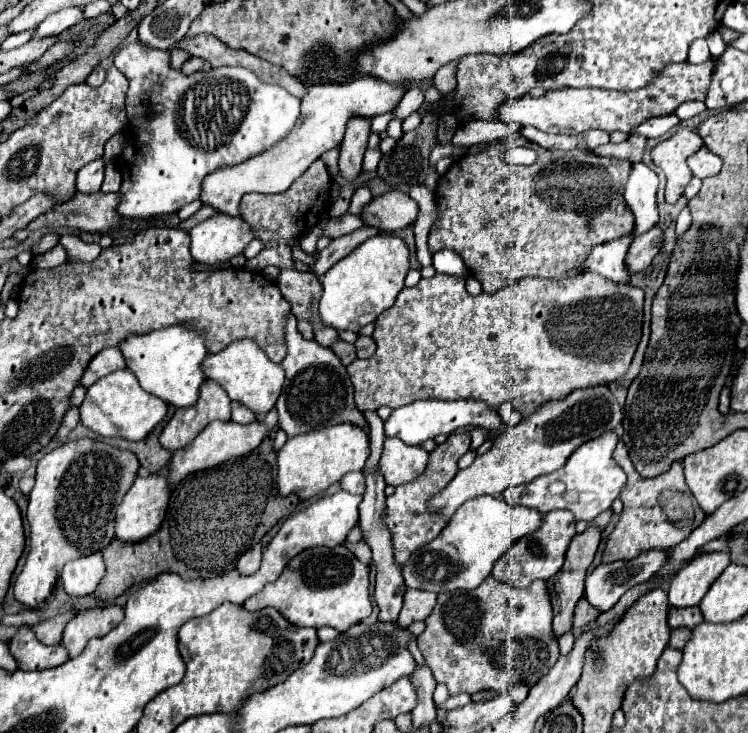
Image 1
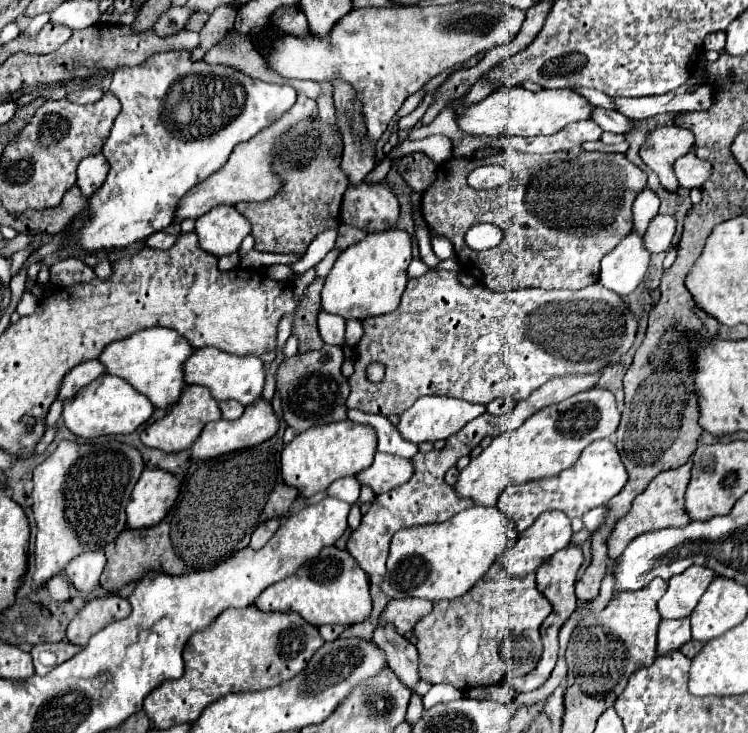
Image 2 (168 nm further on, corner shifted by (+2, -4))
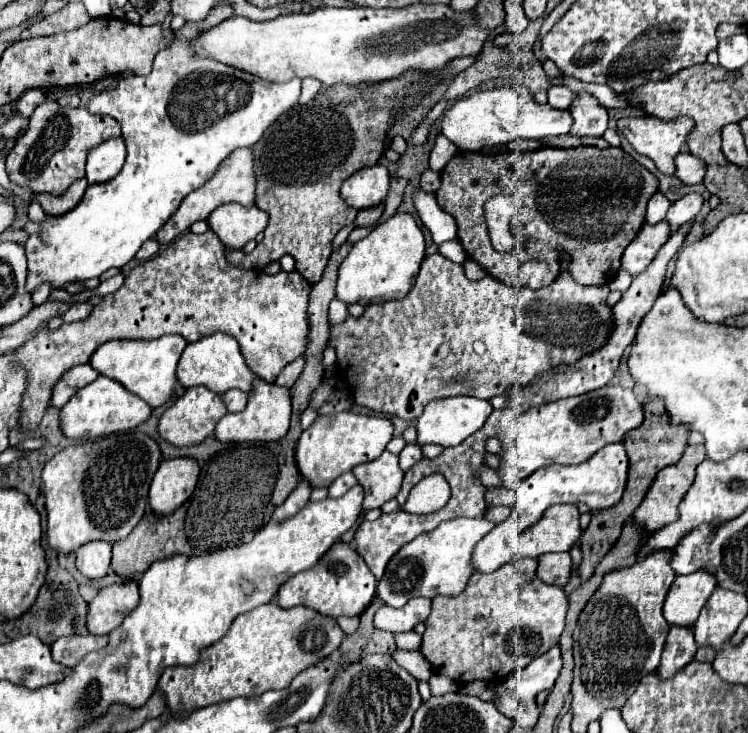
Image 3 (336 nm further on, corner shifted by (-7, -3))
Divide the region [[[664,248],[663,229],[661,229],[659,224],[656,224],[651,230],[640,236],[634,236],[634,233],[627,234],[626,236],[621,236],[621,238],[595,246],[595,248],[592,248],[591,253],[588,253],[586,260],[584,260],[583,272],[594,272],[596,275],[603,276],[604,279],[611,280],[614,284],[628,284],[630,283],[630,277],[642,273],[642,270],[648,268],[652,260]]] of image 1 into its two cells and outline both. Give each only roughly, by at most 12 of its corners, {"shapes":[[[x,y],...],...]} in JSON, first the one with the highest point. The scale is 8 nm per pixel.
{"shapes":[[[659,224],[634,236],[626,256],[629,275],[642,273],[664,248]],[[634,233],[595,246],[583,272],[630,283],[626,256]]]}

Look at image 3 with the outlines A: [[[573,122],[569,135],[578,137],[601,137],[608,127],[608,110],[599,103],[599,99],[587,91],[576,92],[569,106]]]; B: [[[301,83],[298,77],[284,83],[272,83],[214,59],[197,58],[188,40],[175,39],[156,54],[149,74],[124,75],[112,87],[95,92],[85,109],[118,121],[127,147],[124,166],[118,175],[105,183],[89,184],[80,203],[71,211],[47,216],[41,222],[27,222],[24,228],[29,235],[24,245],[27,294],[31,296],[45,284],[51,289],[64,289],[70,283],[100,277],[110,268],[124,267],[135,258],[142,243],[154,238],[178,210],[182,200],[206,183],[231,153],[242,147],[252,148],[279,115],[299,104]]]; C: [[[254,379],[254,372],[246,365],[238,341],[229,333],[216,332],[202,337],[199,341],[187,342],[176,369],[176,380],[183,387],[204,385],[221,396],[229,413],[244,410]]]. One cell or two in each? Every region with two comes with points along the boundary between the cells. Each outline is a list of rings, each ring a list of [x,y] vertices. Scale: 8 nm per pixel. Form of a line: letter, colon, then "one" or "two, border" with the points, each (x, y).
A: one
B: one
C: two, border (246, 394), (240, 388), (230, 388), (221, 396)

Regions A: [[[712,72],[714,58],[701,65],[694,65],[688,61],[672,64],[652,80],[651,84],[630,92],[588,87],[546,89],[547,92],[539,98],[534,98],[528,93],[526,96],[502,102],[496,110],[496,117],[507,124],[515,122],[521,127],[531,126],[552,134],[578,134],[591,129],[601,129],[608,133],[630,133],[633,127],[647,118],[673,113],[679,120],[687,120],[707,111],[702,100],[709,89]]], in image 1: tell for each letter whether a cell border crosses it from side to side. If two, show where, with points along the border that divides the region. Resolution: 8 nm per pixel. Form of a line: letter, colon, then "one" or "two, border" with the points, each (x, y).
A: two, border (701, 101), (699, 99), (688, 99), (683, 101), (673, 112)

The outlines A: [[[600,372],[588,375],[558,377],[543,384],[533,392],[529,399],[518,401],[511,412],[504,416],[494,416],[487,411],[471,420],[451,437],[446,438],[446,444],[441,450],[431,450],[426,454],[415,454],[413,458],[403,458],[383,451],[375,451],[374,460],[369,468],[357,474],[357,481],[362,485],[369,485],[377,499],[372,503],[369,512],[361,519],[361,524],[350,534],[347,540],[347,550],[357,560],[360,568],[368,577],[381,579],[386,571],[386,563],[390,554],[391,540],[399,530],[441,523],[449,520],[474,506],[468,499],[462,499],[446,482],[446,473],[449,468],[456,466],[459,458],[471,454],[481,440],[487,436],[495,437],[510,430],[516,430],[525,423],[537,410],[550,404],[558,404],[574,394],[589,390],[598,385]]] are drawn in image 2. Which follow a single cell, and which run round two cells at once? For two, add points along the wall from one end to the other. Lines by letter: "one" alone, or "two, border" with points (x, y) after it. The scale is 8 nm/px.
A: two, border (410, 459), (413, 465), (413, 473), (410, 477), (399, 486), (377, 495)

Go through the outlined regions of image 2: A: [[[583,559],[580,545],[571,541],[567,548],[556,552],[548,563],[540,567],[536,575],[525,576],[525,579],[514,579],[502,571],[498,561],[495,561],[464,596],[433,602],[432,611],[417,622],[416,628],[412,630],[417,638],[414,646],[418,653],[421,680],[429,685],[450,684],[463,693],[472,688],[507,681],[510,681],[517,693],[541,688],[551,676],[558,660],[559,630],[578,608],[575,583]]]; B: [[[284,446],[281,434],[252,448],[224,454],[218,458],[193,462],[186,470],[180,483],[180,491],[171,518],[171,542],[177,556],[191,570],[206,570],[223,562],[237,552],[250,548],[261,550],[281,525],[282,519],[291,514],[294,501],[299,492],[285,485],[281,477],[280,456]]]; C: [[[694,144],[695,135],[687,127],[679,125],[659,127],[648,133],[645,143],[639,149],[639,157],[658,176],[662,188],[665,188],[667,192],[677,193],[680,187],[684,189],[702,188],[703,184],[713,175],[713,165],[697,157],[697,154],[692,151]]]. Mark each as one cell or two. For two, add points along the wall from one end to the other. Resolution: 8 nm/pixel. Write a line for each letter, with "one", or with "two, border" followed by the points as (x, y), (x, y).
A: two, border (536, 575), (537, 589), (551, 607), (539, 628), (542, 653), (532, 671), (509, 680)
B: two, border (282, 518), (276, 516), (261, 523), (251, 533), (248, 546)
C: two, border (691, 151), (687, 151), (673, 165), (674, 174), (680, 186)

